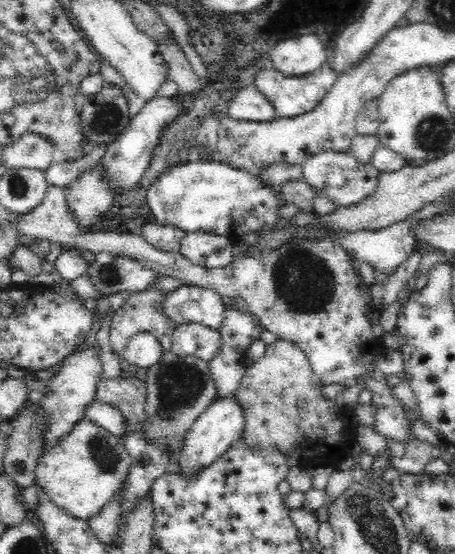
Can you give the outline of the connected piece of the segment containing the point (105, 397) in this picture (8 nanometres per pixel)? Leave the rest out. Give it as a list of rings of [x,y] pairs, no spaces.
[[[136,377],[103,379],[97,384],[95,400],[117,407],[126,422],[141,422],[145,416],[147,387]]]

